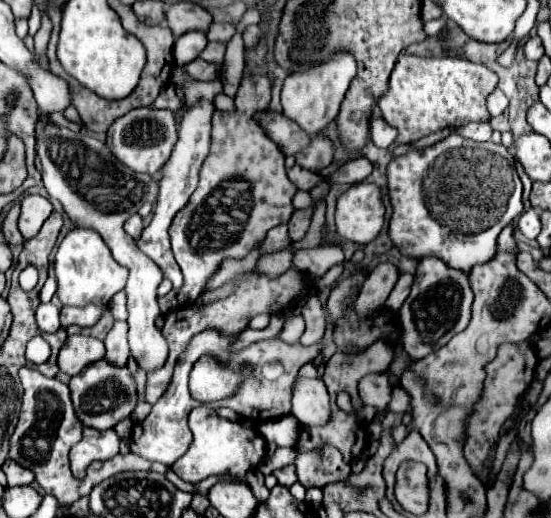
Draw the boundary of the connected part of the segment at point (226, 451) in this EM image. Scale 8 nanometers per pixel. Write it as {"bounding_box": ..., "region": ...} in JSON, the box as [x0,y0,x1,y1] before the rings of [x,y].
{"bounding_box":[172,406,266,484],"region":[[[206,406],[194,408],[188,416],[188,424],[194,434],[194,440],[188,452],[182,458],[178,458],[172,466],[174,474],[180,476],[184,482],[198,484],[200,480],[214,474],[244,476],[250,468],[256,468],[266,456],[266,442],[258,430],[242,426],[240,422],[224,420],[212,408],[206,408]]]}

